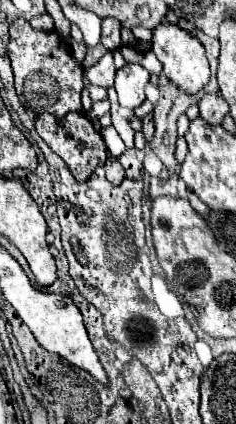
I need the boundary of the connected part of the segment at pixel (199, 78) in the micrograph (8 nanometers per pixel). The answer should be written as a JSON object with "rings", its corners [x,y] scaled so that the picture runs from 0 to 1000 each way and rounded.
{"rings":[[[682,52],[648,71],[640,90],[640,123],[665,132],[665,142],[691,151],[691,175],[758,208],[784,217],[843,217],[877,193],[886,193],[886,146],[869,132],[869,113],[843,99],[835,85],[809,75],[758,66],[750,57],[725,52]]]}

